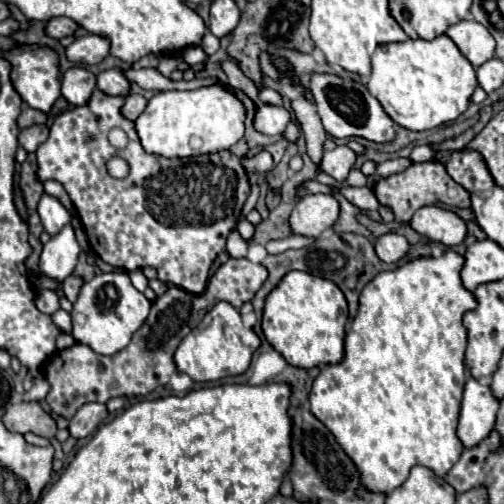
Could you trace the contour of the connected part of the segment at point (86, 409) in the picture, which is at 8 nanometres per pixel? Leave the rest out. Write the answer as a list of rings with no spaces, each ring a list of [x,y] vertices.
[[[91,402],[91,404],[85,404],[83,408],[79,408],[79,412],[71,418],[71,424],[69,424],[69,432],[73,438],[85,438],[89,436],[91,432],[97,430],[97,426],[109,416],[109,410],[105,404],[99,404],[99,402]]]

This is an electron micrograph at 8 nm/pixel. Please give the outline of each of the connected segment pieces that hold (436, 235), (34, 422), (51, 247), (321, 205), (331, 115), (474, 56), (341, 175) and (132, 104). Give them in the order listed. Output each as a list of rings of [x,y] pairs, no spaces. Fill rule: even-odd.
[[[423,206],[411,218],[411,228],[417,234],[441,242],[445,246],[457,246],[467,238],[467,224],[455,212],[439,206]]]
[[[19,402],[11,406],[3,416],[5,426],[19,434],[39,434],[43,438],[53,438],[57,432],[55,420],[43,410],[39,402]]]
[[[67,224],[43,246],[39,268],[49,278],[65,280],[75,270],[79,254],[81,246],[75,238],[75,228]]]
[[[305,194],[291,212],[291,228],[295,234],[321,236],[339,218],[339,202],[331,194]]]
[[[313,74],[309,78],[311,92],[315,96],[315,108],[323,122],[323,128],[333,138],[365,138],[375,144],[387,144],[395,140],[395,124],[383,112],[381,104],[369,94],[369,90],[353,80],[343,80],[333,74]]]
[[[461,20],[459,24],[451,26],[445,34],[457,44],[461,54],[475,68],[479,68],[483,62],[491,60],[495,54],[493,36],[487,32],[487,28],[483,28],[483,24],[479,24],[475,20]]]
[[[337,146],[335,150],[323,154],[319,170],[333,176],[337,182],[345,182],[355,160],[357,160],[357,156],[349,146]]]
[[[129,94],[125,98],[125,106],[121,108],[121,112],[129,120],[137,120],[141,116],[141,112],[145,110],[145,106],[147,106],[147,98],[145,96],[141,96],[141,94]]]

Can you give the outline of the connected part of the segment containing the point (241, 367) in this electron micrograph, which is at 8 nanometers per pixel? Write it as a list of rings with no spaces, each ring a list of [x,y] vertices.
[[[217,302],[205,314],[201,324],[181,340],[179,348],[175,350],[175,364],[179,372],[191,376],[195,382],[215,382],[227,376],[243,374],[259,346],[259,336],[251,328],[243,326],[241,314],[229,302]]]

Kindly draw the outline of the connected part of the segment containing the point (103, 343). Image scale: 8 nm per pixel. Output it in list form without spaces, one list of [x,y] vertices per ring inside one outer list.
[[[97,274],[91,282],[85,282],[77,302],[73,304],[73,338],[91,346],[97,354],[115,354],[123,350],[133,334],[143,326],[149,316],[151,302],[131,284],[127,274]]]

